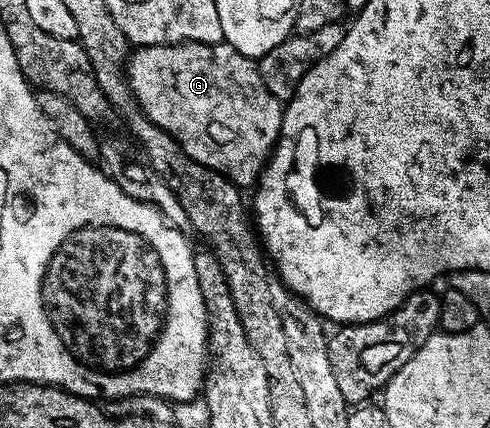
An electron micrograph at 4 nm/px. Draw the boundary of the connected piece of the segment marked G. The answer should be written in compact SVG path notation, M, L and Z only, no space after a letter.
M167 43L161 47L136 47L126 64L128 83L140 110L160 126L199 165L208 166L237 185L257 182L282 129L283 102L266 89L257 60L247 59L229 43Z

